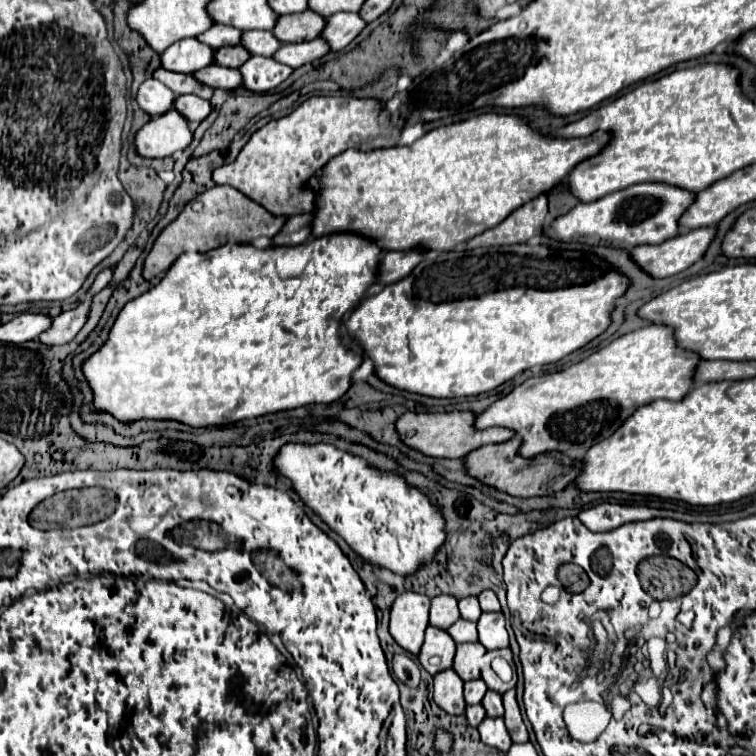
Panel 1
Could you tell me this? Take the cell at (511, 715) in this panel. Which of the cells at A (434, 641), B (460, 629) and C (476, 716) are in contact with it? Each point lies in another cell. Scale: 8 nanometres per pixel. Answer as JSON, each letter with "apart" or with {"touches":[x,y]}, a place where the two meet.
{"A":"apart","B":"apart","C":"apart"}

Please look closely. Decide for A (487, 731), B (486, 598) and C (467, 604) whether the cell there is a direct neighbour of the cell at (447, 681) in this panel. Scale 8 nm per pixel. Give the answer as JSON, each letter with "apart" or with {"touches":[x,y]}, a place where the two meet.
{"A":"apart","B":"apart","C":"apart"}

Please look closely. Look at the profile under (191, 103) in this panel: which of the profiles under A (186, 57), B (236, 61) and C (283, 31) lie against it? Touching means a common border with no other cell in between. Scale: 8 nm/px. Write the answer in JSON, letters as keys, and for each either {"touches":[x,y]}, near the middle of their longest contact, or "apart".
{"A":"apart","B":"apart","C":"apart"}

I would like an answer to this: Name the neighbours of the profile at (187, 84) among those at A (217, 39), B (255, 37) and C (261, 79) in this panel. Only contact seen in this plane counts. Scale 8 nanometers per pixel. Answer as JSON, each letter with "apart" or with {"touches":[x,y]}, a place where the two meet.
{"A":"apart","B":"apart","C":"apart"}

